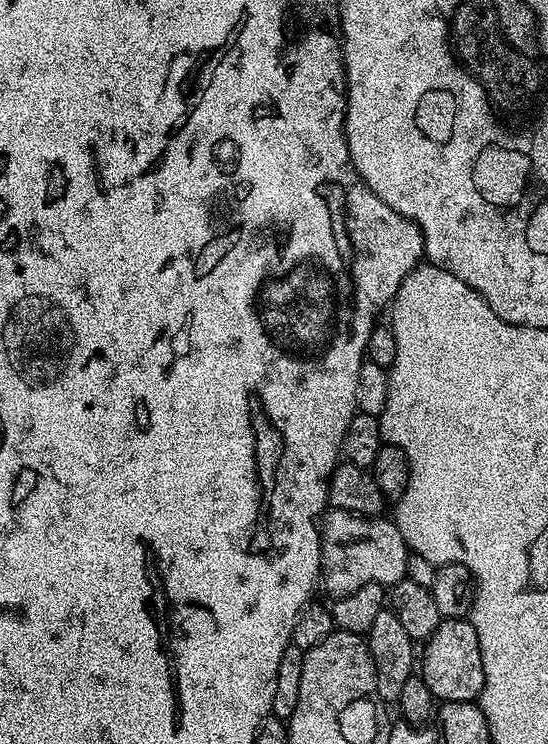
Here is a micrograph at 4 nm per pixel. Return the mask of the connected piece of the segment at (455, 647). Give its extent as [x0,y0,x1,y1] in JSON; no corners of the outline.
[422,619,484,702]

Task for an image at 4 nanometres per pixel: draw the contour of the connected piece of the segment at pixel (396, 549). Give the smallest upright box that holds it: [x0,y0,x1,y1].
[320,508,410,598]

